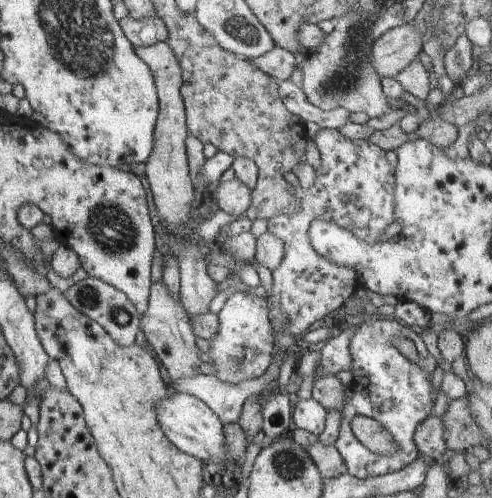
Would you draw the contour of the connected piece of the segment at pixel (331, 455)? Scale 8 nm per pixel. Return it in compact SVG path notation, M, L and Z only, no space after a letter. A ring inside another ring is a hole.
M316 441L302 448L310 455L323 479L333 479L348 474L346 463L335 445L325 445Z

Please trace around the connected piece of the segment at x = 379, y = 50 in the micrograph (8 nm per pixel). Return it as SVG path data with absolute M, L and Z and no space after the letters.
M412 22L386 31L372 43L370 60L381 80L394 79L418 57L422 37Z

